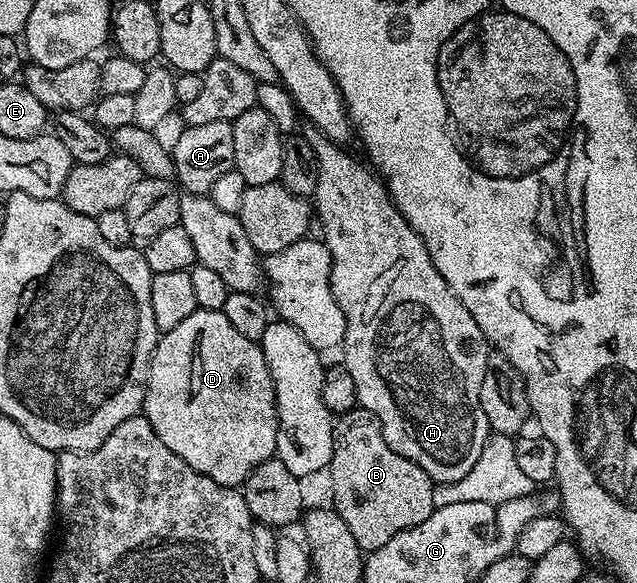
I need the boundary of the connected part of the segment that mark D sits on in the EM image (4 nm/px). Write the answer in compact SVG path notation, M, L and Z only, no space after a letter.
M198 309L158 338L145 382L143 414L175 457L224 487L240 488L257 467L277 454L277 398L261 344L237 332L222 311Z

